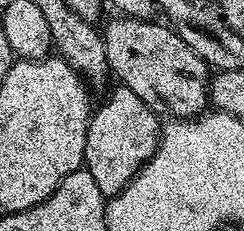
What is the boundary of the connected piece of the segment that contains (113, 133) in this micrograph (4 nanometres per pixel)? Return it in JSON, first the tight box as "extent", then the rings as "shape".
{"extent":[83,85,161,200],"shape":[[[116,85],[116,90],[94,107],[87,123],[83,166],[93,176],[104,199],[110,200],[124,190],[145,163],[155,155],[161,137],[160,115],[153,113],[149,104],[128,86]]]}

